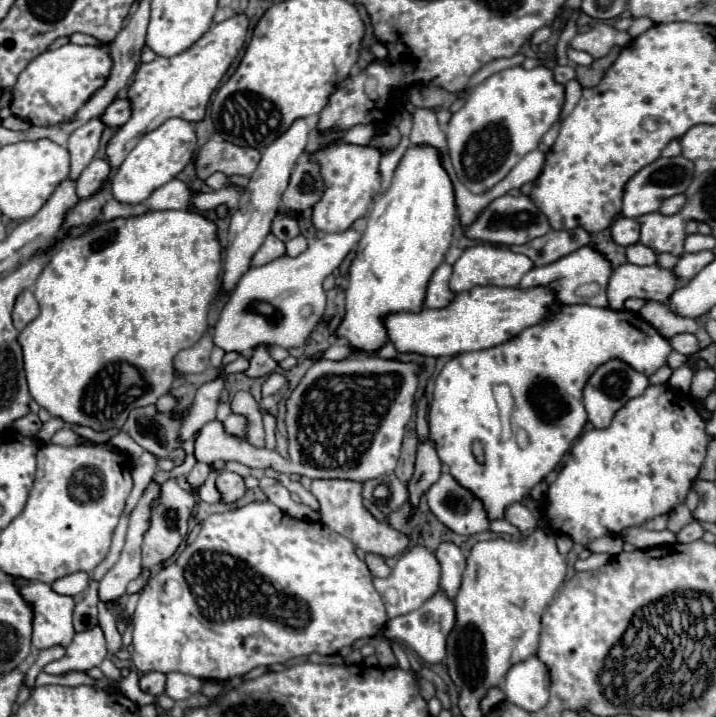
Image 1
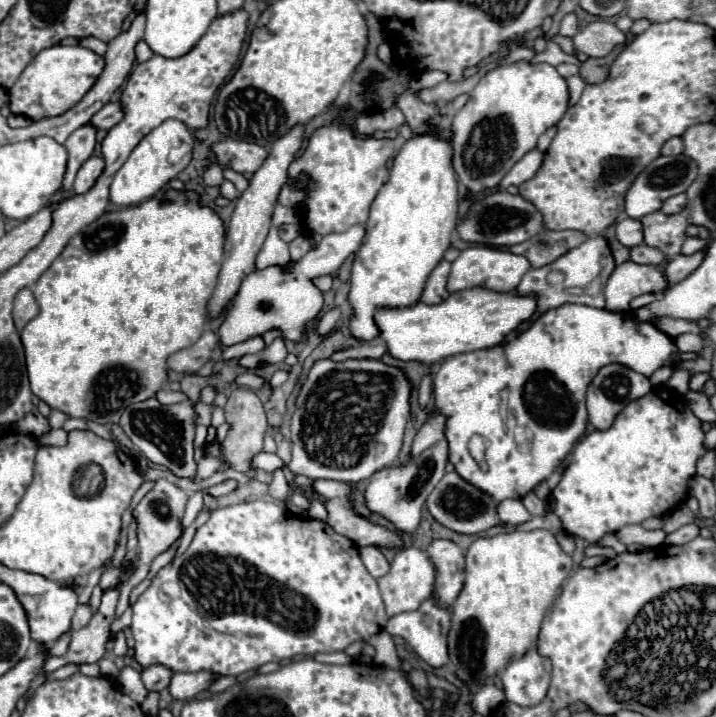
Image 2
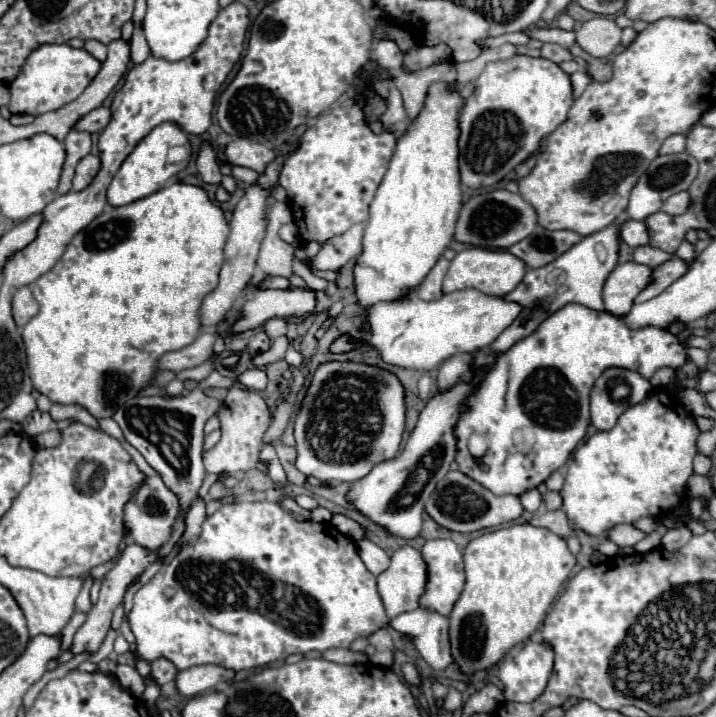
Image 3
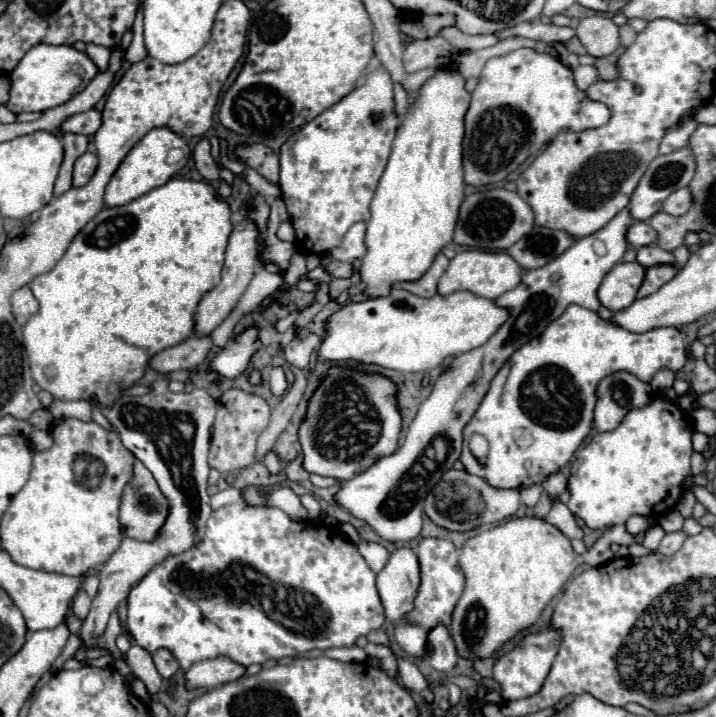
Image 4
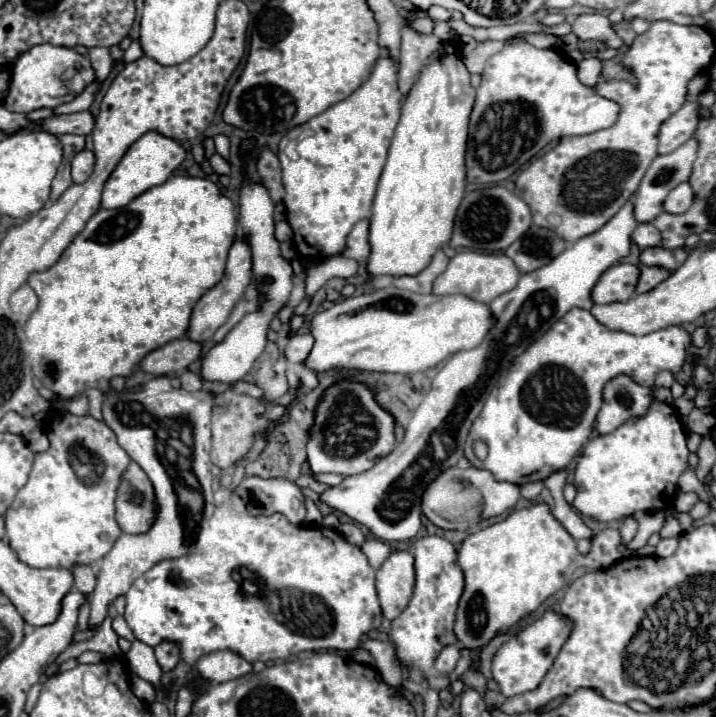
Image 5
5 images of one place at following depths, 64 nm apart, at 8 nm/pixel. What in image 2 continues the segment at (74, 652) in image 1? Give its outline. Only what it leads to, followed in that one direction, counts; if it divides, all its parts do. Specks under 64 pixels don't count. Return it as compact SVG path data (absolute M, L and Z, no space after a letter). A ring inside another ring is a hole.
M108 590L102 596L102 604L98 612L92 616L90 624L82 630L72 632L72 640L68 646L66 656L62 658L48 658L44 664L44 672L54 672L66 664L94 664L106 654L108 630L114 620L114 608L118 602L118 590Z

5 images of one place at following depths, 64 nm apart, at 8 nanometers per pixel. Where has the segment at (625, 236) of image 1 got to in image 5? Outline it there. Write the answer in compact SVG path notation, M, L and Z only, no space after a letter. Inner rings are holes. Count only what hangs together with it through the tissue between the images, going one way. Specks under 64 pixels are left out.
M638 224L636 230L632 232L632 242L636 242L640 248L658 246L660 240L662 240L662 236L652 224Z

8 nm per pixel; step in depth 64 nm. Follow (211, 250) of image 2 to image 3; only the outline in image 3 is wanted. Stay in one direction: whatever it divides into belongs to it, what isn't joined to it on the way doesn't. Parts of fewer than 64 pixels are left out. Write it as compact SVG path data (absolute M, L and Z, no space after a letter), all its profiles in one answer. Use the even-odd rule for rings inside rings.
M174 182L174 184L154 192L152 196L136 200L132 204L126 204L120 208L110 208L104 214L100 214L98 218L94 218L84 230L80 230L72 238L72 242L68 244L62 258L54 264L54 268L48 270L46 274L42 274L32 284L32 294L40 306L40 312L28 324L24 324L22 328L18 329L24 338L26 361L28 356L28 368L30 368L30 378L32 378L34 390L48 396L50 402L54 402L54 404L84 406L98 420L112 418L120 404L124 404L128 398L132 400L132 398L140 396L140 390L144 390L146 386L150 386L156 380L160 356L192 344L196 340L196 336L200 334L200 330L202 330L200 306L202 306L204 298L218 284L218 272L220 272L222 262L224 262L224 242L228 238L228 230L230 228L228 228L228 222L224 218L224 212L214 202L210 202L206 190L202 190L198 186L182 184L182 182Z

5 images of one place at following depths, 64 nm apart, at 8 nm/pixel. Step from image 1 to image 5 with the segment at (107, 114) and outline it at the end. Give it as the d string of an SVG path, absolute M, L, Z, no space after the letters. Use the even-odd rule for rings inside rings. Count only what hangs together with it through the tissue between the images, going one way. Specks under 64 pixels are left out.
M90 110L76 112L76 114L62 114L62 116L50 116L40 122L40 130L52 132L56 136L60 134L82 134L88 136L94 130L94 116Z

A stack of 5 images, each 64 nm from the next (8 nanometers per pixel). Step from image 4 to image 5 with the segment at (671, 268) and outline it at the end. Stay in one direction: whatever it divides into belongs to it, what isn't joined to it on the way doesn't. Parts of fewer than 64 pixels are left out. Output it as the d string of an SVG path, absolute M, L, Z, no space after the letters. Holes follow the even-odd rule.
M642 266L640 268L640 280L636 286L636 294L644 294L654 290L662 280L666 280L672 272L666 268L650 268L650 266Z

